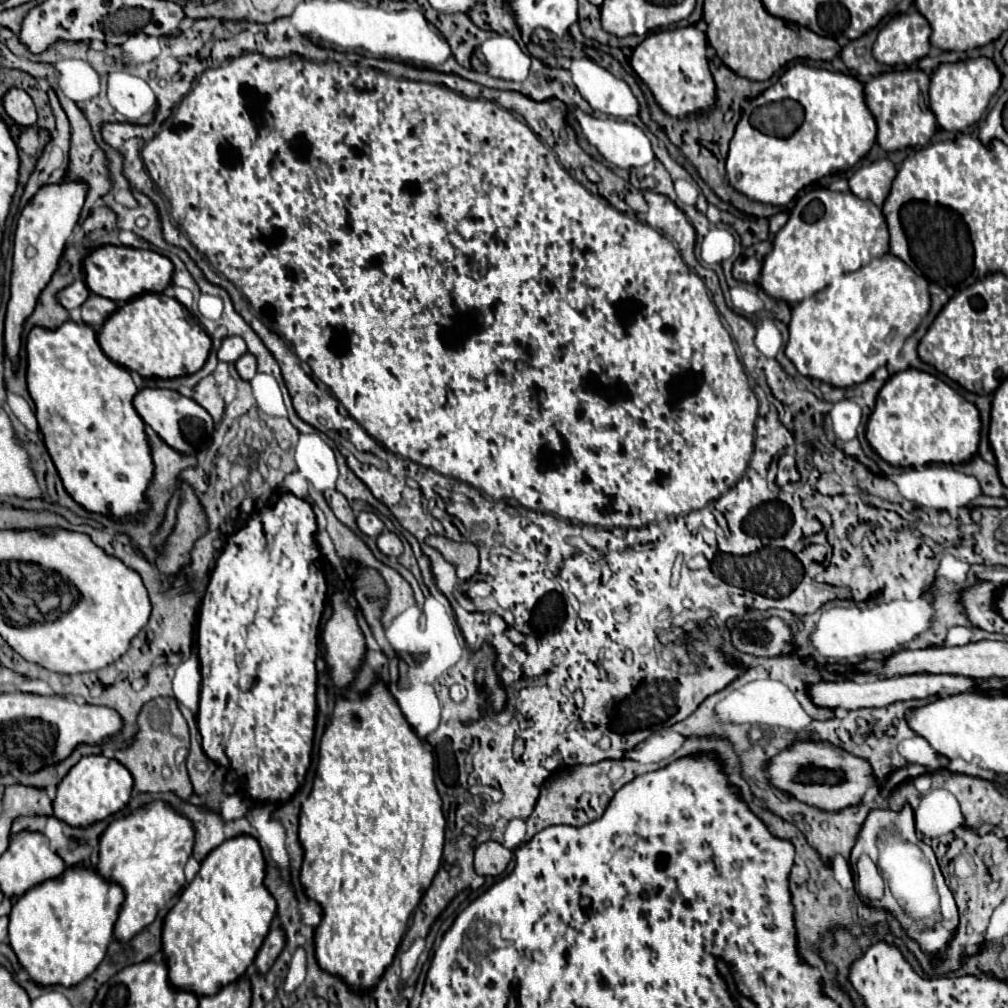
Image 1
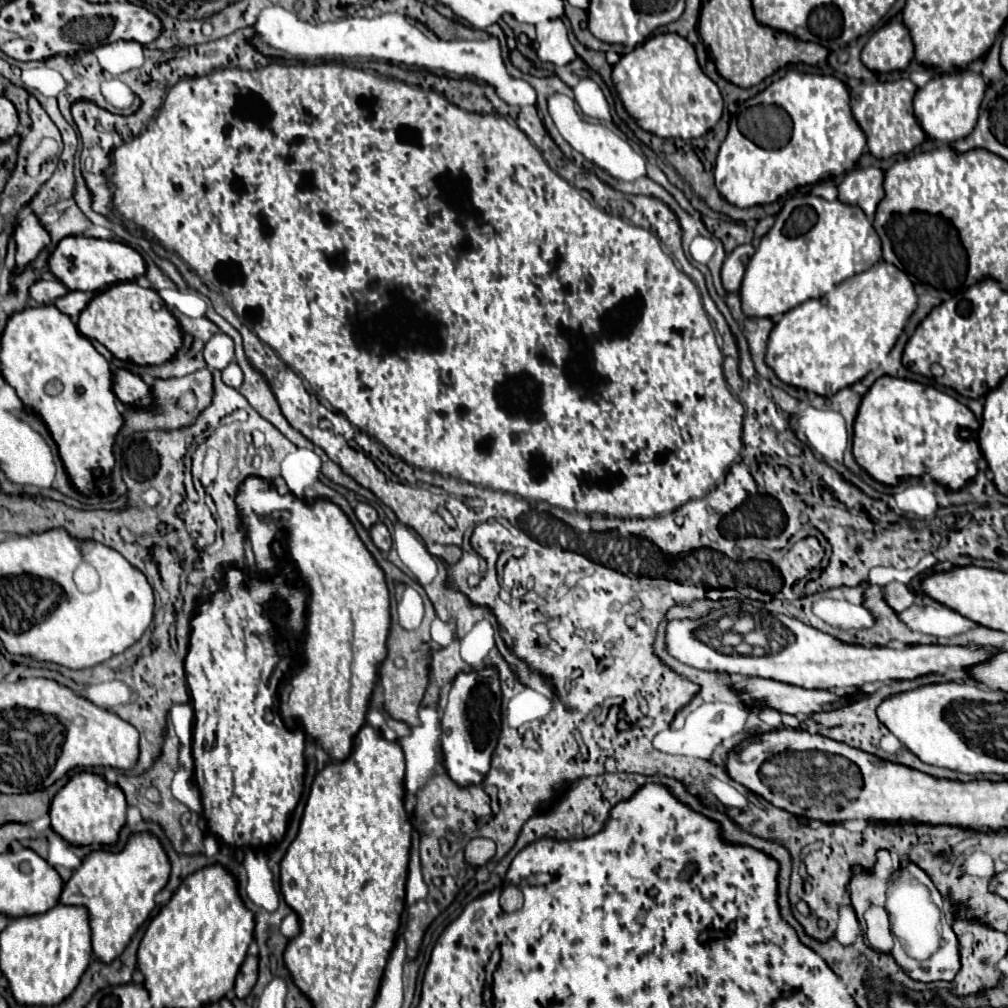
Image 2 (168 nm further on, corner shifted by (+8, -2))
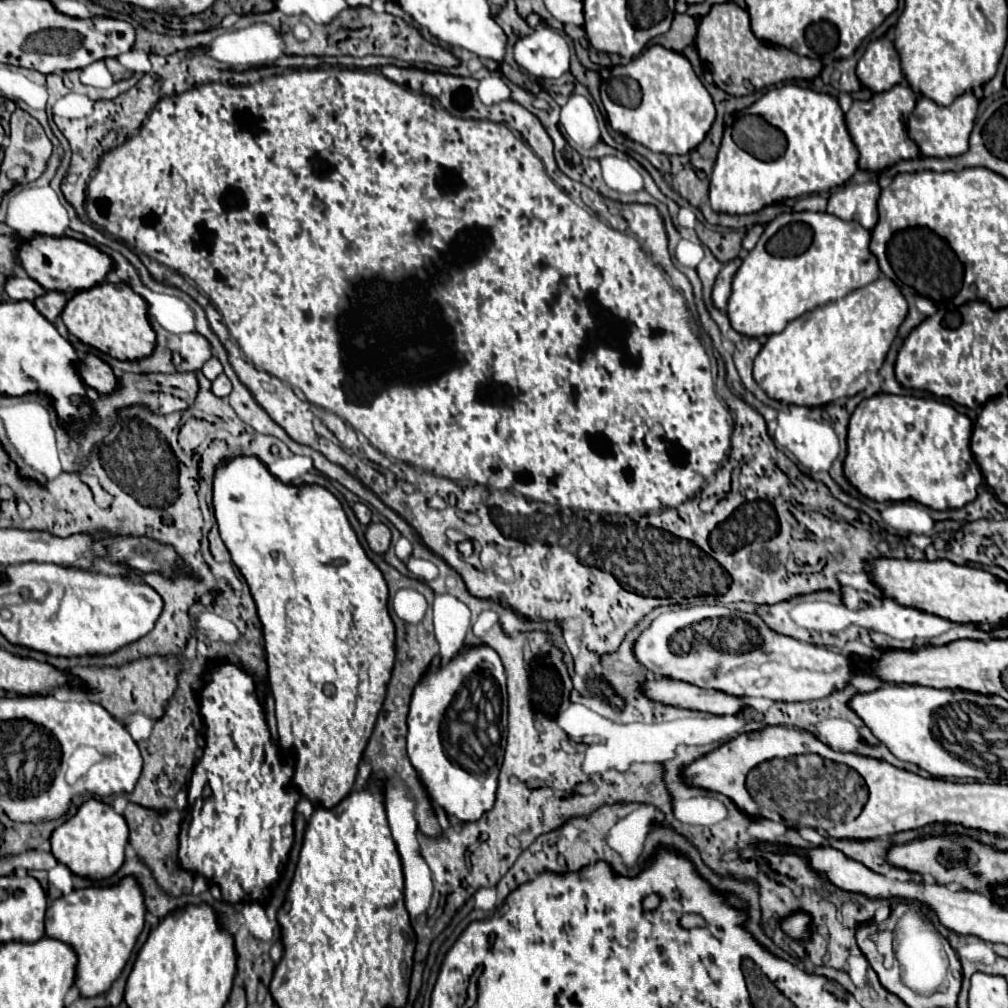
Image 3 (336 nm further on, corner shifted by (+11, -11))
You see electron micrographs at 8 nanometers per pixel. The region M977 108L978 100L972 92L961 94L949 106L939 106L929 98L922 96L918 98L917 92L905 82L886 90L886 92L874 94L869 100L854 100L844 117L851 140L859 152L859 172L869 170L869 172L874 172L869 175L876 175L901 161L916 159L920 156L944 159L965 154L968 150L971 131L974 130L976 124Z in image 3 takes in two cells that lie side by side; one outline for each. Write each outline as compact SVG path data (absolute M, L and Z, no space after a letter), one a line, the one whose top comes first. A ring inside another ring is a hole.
M905 82L886 90L886 92L874 94L869 100L854 100L844 117L851 140L859 152L859 172L869 170L869 172L874 172L869 175L876 175L901 161L921 156L917 144L909 138L906 127L907 119L915 109L917 102L917 92Z
M972 92L961 94L949 106L939 106L933 100L919 96L915 109L907 119L907 133L917 144L922 157L944 159L961 156L968 150L969 137L976 124L977 108L978 100Z

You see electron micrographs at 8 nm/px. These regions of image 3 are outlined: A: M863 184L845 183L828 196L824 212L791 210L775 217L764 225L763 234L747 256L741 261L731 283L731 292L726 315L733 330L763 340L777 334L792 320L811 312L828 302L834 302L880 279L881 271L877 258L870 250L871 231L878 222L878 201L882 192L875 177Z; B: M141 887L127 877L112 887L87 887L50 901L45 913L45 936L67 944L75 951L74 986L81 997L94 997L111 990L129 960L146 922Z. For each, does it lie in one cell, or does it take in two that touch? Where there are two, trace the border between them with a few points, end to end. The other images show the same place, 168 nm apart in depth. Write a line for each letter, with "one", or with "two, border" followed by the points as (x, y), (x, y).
A: two, border (825, 211), (842, 219), (854, 220), (870, 231)
B: one

